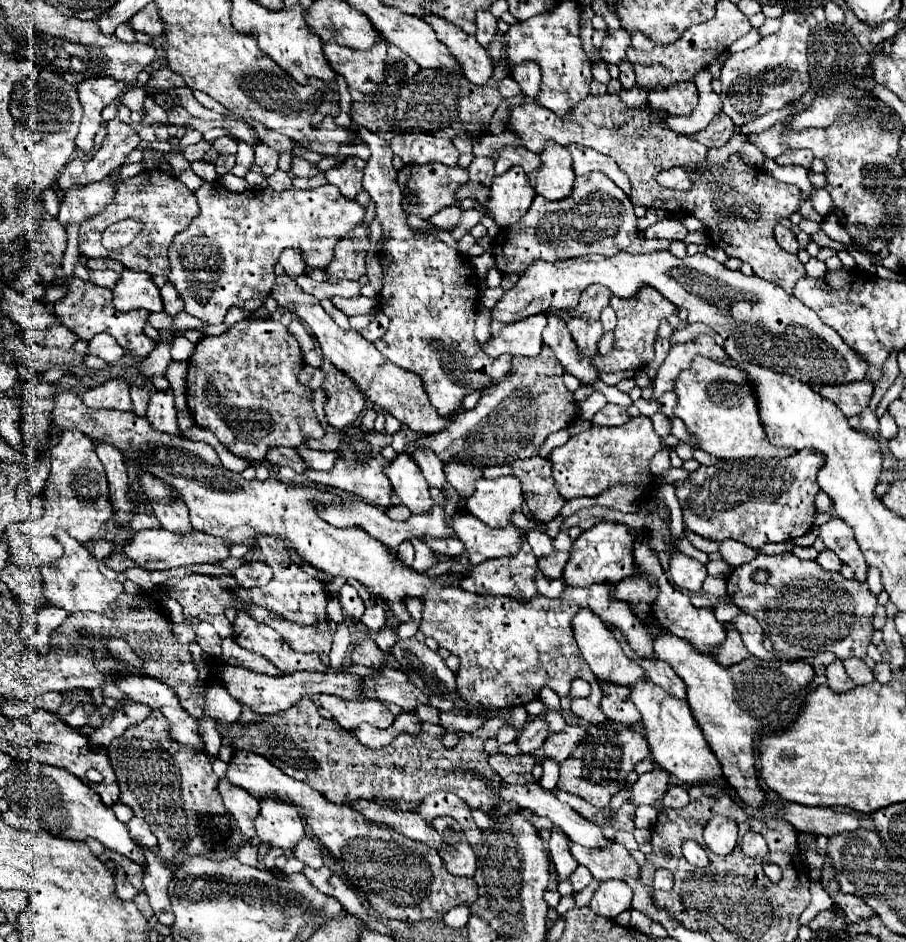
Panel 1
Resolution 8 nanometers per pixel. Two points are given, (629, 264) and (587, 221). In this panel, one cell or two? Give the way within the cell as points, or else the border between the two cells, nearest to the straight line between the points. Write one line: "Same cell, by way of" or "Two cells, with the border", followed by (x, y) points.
Two cells, with the border (569, 259), (596, 254), (614, 257), (620, 252), (646, 255), (656, 253), (657, 251), (667, 251)

